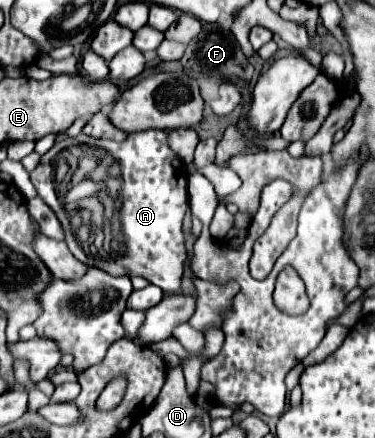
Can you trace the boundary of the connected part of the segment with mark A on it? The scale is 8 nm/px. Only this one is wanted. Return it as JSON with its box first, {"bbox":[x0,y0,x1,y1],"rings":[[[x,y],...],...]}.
{"bbox":[57,130,187,294],"rings":[[[141,130],[141,132],[129,134],[123,142],[79,134],[77,138],[59,136],[59,142],[61,144],[57,146],[61,146],[61,150],[69,144],[87,144],[95,148],[105,148],[107,152],[111,152],[113,158],[117,158],[121,166],[123,186],[119,190],[119,202],[123,206],[123,226],[121,226],[123,254],[111,254],[107,258],[85,254],[85,258],[81,260],[109,274],[143,276],[151,284],[163,288],[163,292],[179,294],[183,266],[187,260],[183,232],[181,232],[183,216],[187,212],[187,204],[185,204],[187,168],[177,158],[177,154],[173,154],[173,150],[169,148],[167,132],[165,130]]]}

